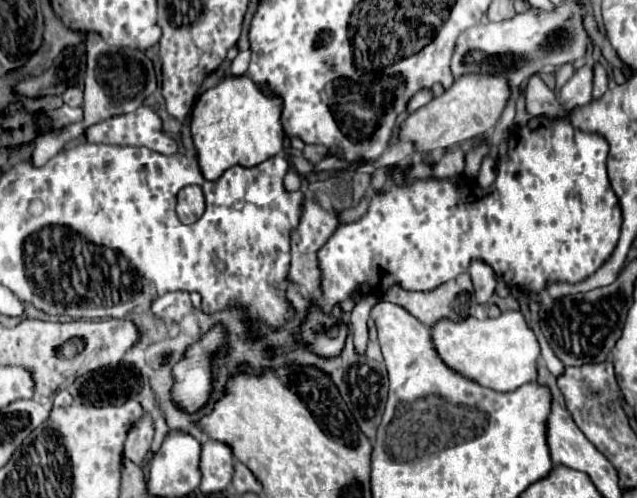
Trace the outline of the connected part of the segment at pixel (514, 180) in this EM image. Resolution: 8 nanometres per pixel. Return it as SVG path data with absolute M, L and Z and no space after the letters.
M533 117L529 119L527 125L515 127L511 137L509 137L509 151L507 157L503 161L499 161L497 165L497 179L495 183L489 187L489 193L475 199L471 203L469 191L465 191L465 187L457 187L455 181L451 179L427 179L427 181L415 181L411 185L405 187L397 187L397 185L389 185L385 191L379 191L375 195L375 199L369 203L369 211L367 215L363 215L363 219L359 219L357 223L347 223L347 225L339 225L337 231L331 235L331 239L321 247L319 251L319 265L323 271L323 297L329 305L339 303L345 313L351 313L355 299L361 293L373 293L373 295L381 295L387 291L387 287L391 283L399 283L403 289L409 291L431 291L435 287L439 287L441 283L455 279L459 273L465 273L471 259L481 259L485 263L489 263L495 271L495 275L505 281L507 285L515 285L515 287L523 287L529 293L541 293L545 291L545 283L547 281L565 281L565 283L579 283L583 279L587 279L589 275L593 275L613 253L617 241L619 241L619 231L621 231L621 207L619 207L619 199L615 195L615 191L609 185L609 177L607 177L607 153L609 153L609 143L603 139L603 135L597 133L585 133L581 129L575 129L569 119L547 119L547 117Z

